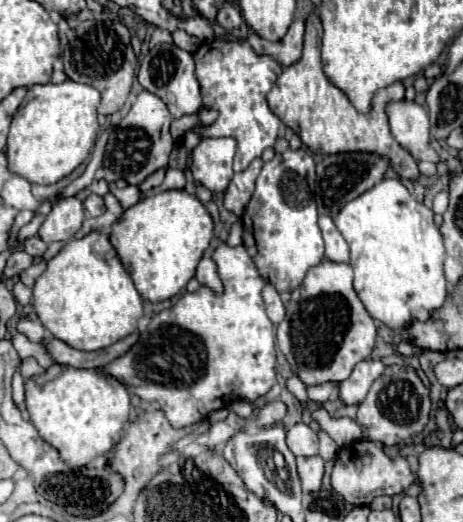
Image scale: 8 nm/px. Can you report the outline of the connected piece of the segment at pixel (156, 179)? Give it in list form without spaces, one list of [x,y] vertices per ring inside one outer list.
[[[158,170],[156,174],[152,174],[152,176],[148,176],[138,188],[142,190],[142,192],[146,192],[146,190],[154,190],[154,188],[158,188],[160,184],[162,184],[162,180],[164,180],[164,174],[166,174],[166,170]]]

